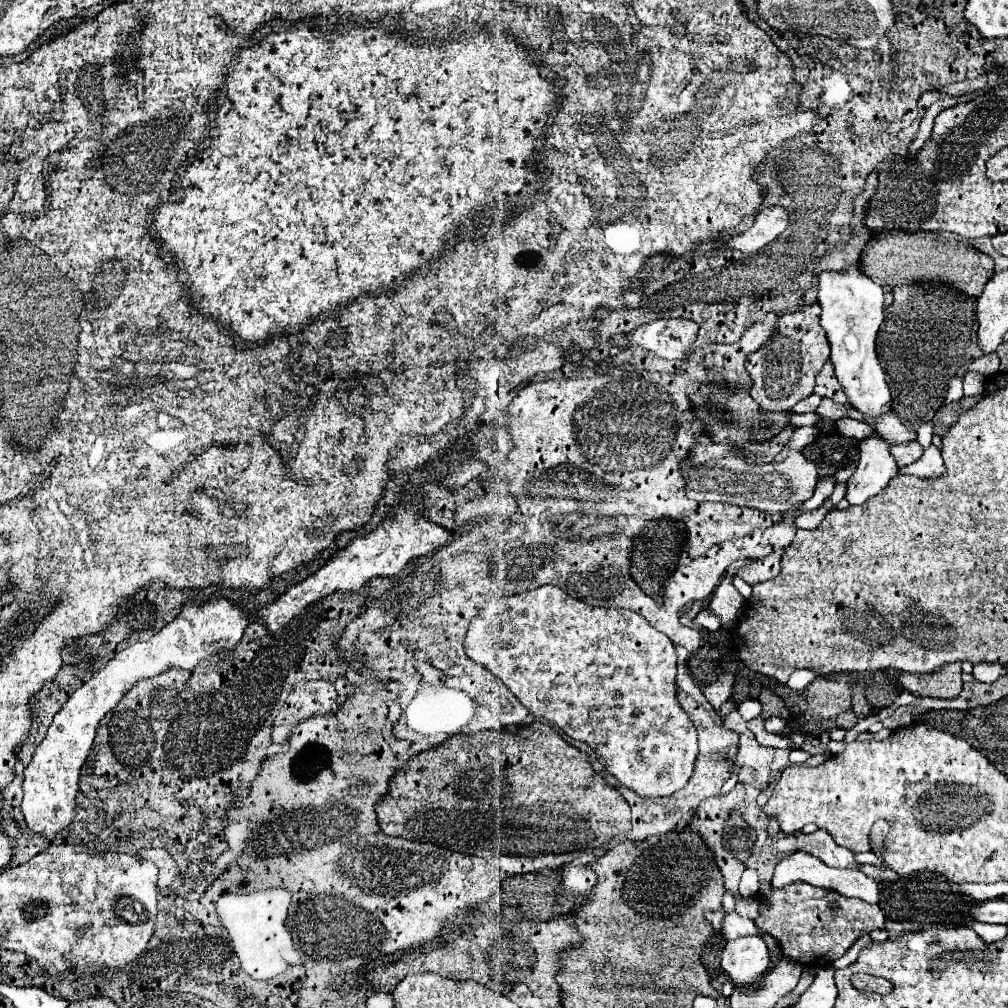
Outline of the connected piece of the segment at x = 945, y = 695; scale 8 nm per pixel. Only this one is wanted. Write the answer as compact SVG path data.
M962 663L944 665L944 669L928 675L912 675L902 673L900 683L904 689L912 691L920 697L936 697L936 699L956 699L962 691Z

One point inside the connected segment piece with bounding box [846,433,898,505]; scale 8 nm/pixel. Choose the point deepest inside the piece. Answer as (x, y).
(876, 467)

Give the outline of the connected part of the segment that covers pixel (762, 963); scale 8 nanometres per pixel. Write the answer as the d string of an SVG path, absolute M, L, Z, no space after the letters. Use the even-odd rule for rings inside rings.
M748 935L728 941L722 951L722 971L738 987L752 987L768 973L770 953L762 937Z

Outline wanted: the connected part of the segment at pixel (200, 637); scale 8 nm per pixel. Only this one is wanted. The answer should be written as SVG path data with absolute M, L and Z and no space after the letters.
M210 597L204 605L184 605L180 615L168 623L166 627L162 627L152 639L142 641L142 643L134 643L132 647L124 649L122 653L118 653L114 659L106 661L66 703L64 707L56 713L46 739L36 747L34 759L30 761L30 765L24 771L24 799L22 799L22 813L26 819L26 825L34 831L34 833L42 833L44 837L52 839L56 833L60 833L64 827L70 825L70 821L74 819L74 797L78 791L78 779L80 779L80 769L92 749L94 737L96 737L96 729L100 725L100 721L104 719L104 715L116 707L116 701L122 701L122 697L126 695L128 689L132 689L138 681L144 681L148 677L156 677L168 669L186 669L192 671L196 669L196 665L200 661L204 661L206 657L218 655L218 653L228 653L234 651L234 647L240 643L244 629L248 627L248 615L232 605L226 599L216 599Z

